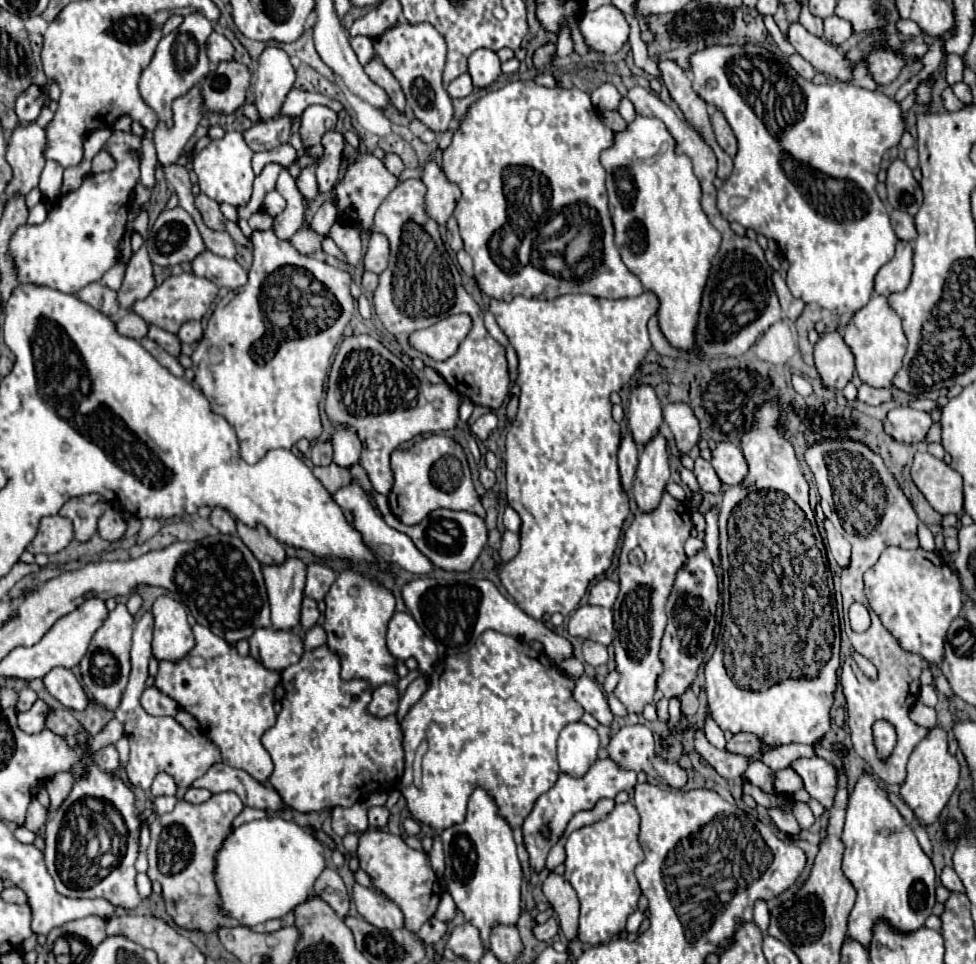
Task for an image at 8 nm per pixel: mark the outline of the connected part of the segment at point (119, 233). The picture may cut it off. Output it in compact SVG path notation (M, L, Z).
M112 132L106 150L116 160L114 170L88 174L78 190L56 198L56 208L48 212L44 224L24 224L12 236L10 256L18 266L20 282L76 294L80 288L98 282L118 262L118 244L126 230L130 196L140 178L140 160L132 154L132 150L140 150L140 136Z

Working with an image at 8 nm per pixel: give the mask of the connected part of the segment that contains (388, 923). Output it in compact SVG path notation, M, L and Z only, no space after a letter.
M354 884L352 898L360 916L364 916L372 926L380 930L396 930L404 926L402 910L392 900L372 892L370 888Z

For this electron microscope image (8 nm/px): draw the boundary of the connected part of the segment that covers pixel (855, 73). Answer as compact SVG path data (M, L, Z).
M858 60L856 66L852 68L852 78L848 80L848 84L854 84L854 86L860 86L860 88L866 88L866 90L876 90L876 82L872 80L870 72L868 72L868 64L866 60Z

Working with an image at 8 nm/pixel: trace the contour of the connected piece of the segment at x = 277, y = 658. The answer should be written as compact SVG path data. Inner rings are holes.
M262 628L252 634L250 642L250 656L258 660L264 668L282 672L286 666L292 666L304 654L304 644L300 636L292 634L290 630L272 630Z

